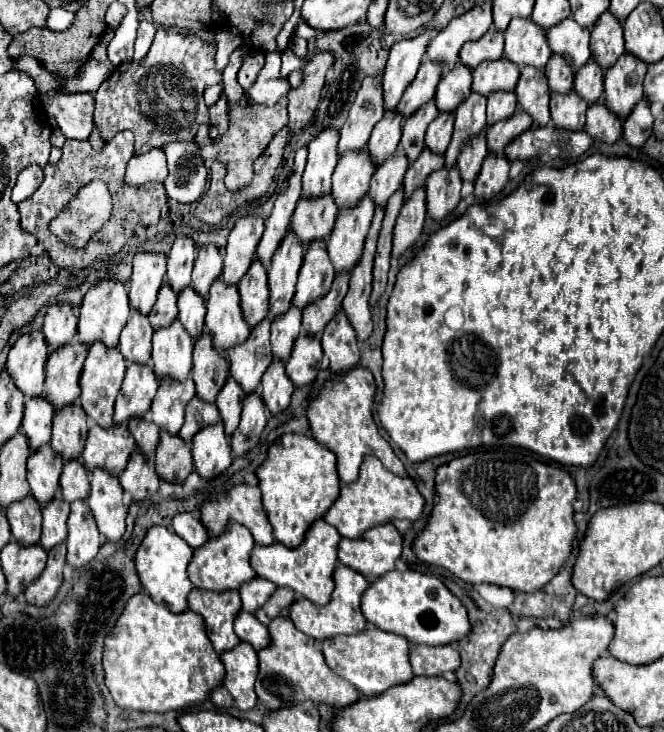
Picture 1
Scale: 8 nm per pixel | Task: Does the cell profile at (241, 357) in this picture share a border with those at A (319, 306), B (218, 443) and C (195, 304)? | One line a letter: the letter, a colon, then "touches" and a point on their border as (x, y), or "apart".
A: apart
B: apart
C: apart

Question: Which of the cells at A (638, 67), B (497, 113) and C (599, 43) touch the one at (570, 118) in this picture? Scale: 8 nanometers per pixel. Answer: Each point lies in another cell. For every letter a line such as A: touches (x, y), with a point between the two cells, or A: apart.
A: apart
B: apart
C: apart

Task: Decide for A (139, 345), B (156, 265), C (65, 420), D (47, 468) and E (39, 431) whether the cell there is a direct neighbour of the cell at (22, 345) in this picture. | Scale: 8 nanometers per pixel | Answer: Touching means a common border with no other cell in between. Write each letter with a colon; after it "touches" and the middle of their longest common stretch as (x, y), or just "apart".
A: apart
B: apart
C: apart
D: apart
E: touches (34, 397)

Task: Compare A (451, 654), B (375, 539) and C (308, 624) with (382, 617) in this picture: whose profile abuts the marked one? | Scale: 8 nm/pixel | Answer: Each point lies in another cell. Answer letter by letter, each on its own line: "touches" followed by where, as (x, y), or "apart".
A: touches (434, 645)
B: touches (383, 575)
C: touches (360, 604)

